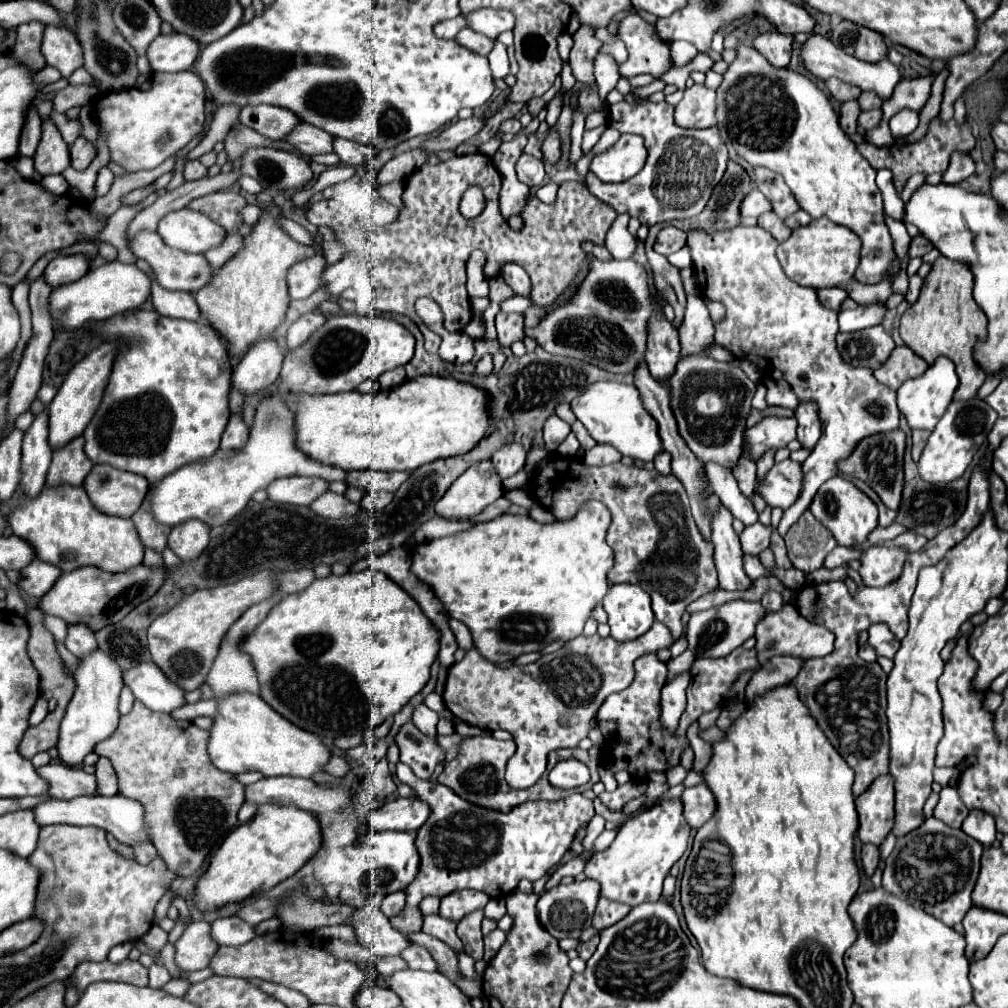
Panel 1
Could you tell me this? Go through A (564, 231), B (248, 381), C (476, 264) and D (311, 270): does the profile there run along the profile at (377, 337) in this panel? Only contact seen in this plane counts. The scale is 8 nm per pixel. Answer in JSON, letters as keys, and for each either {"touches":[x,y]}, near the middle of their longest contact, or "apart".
{"A":{"touches":[370,313]},"B":{"touches":[281,367]},"C":"apart","D":"apart"}

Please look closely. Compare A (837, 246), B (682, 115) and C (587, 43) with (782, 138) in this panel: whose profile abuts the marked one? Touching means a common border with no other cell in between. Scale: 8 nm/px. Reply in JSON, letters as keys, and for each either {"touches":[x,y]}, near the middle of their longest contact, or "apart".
{"A":{"touches":[848,229]},"B":{"touches":[716,107]},"C":"apart"}

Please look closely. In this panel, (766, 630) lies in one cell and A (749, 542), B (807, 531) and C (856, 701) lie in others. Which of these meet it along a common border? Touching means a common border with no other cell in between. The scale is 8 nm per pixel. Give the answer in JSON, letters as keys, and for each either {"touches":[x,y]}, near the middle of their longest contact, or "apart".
{"A":"apart","B":"apart","C":{"touches":[821,626]}}

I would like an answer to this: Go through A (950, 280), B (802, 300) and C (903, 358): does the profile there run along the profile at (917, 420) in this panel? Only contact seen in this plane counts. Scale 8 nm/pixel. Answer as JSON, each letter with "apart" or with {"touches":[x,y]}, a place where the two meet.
{"A":{"touches":[955,371]},"B":{"touches":[897,403]},"C":{"touches":[913,378]}}

